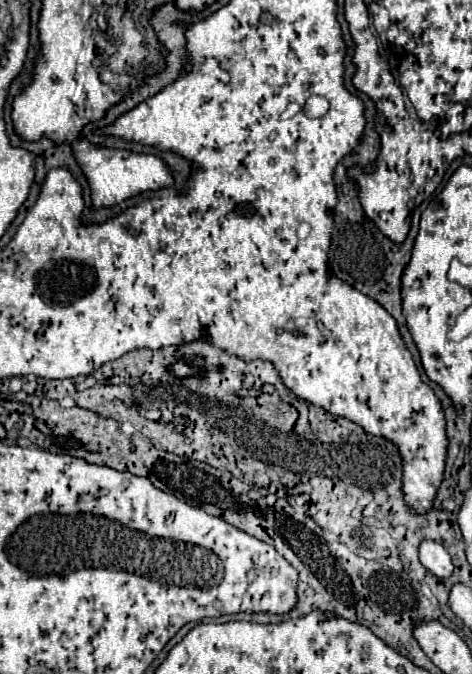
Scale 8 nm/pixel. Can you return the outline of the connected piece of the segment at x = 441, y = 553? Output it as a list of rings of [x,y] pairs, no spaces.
[[[432,540],[422,542],[420,544],[420,562],[426,570],[430,570],[432,574],[436,574],[438,578],[444,578],[444,580],[450,578],[454,572],[452,558],[440,542],[432,542]]]

